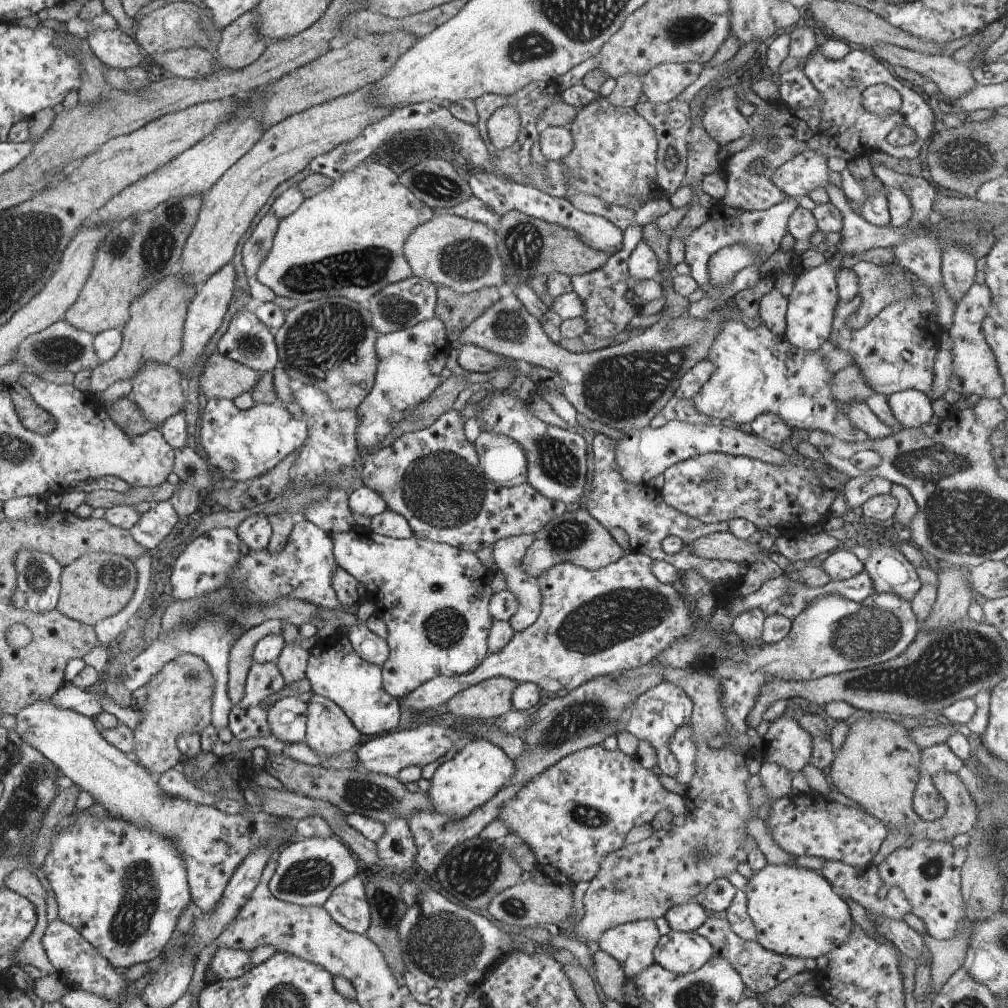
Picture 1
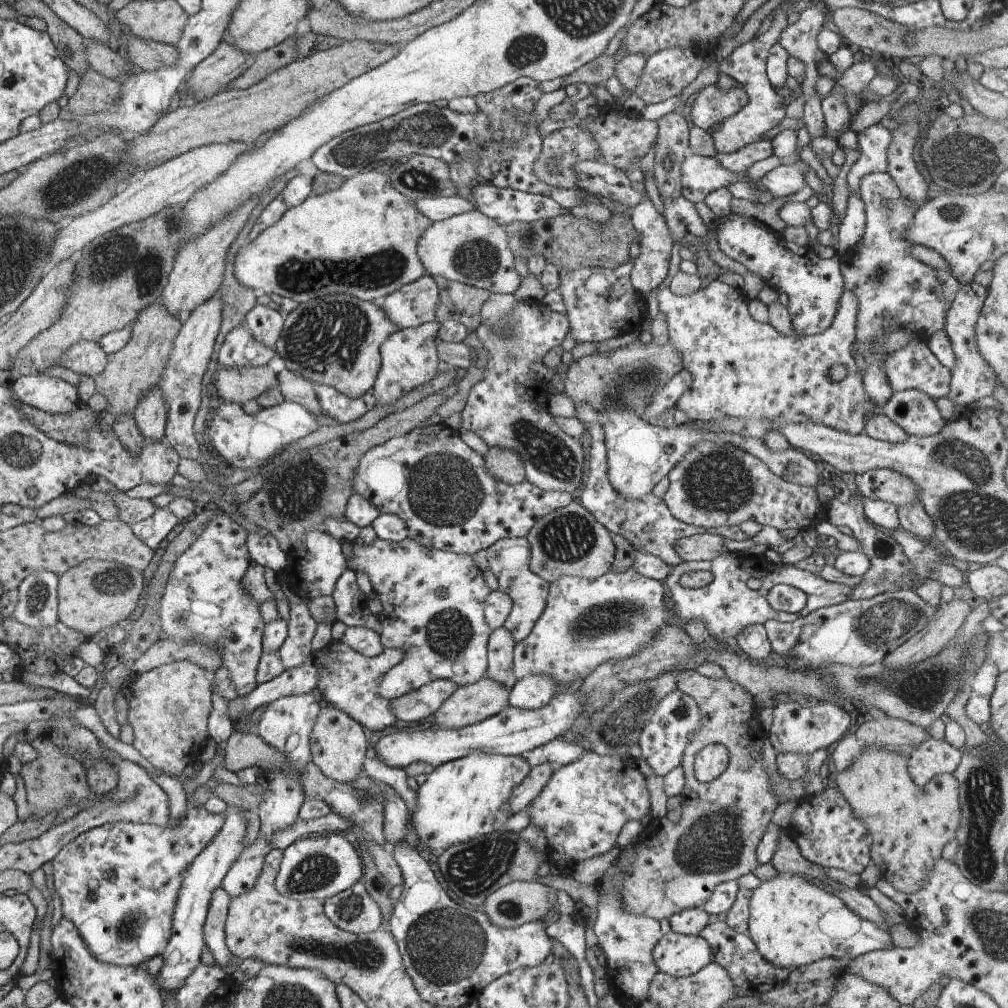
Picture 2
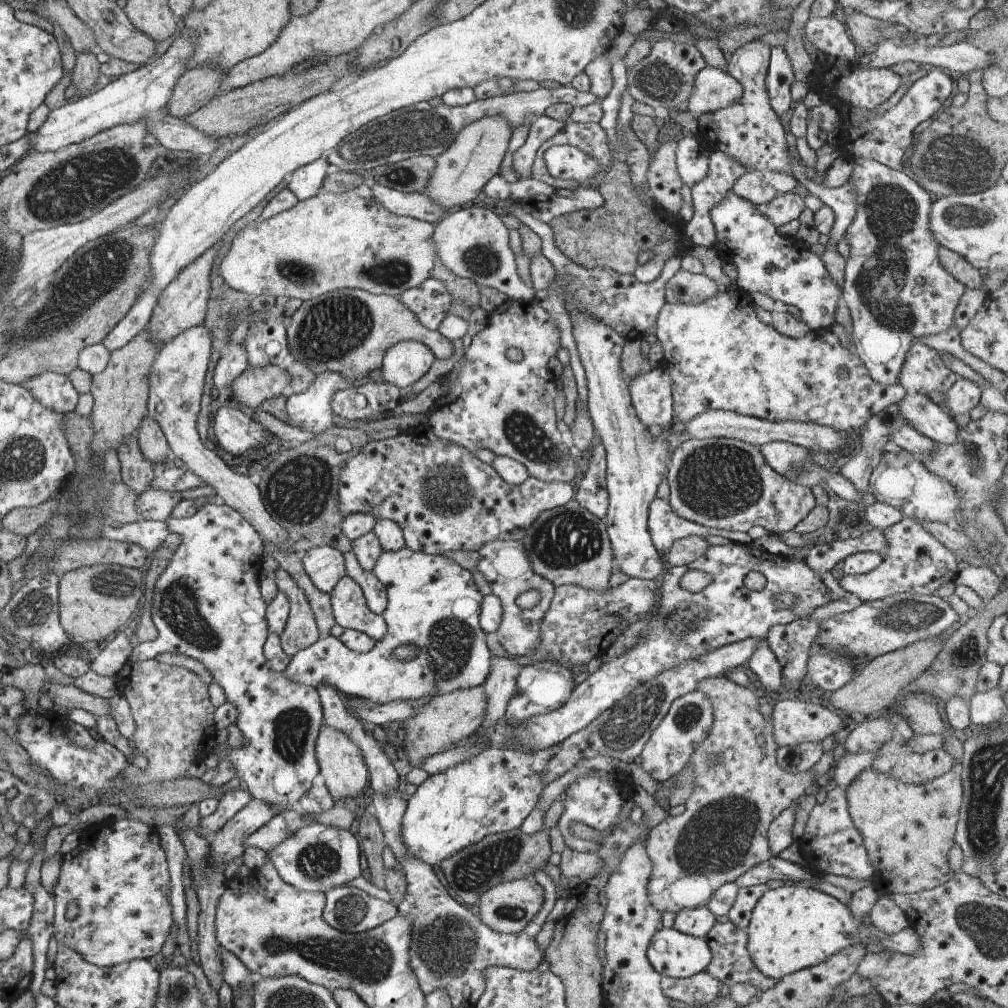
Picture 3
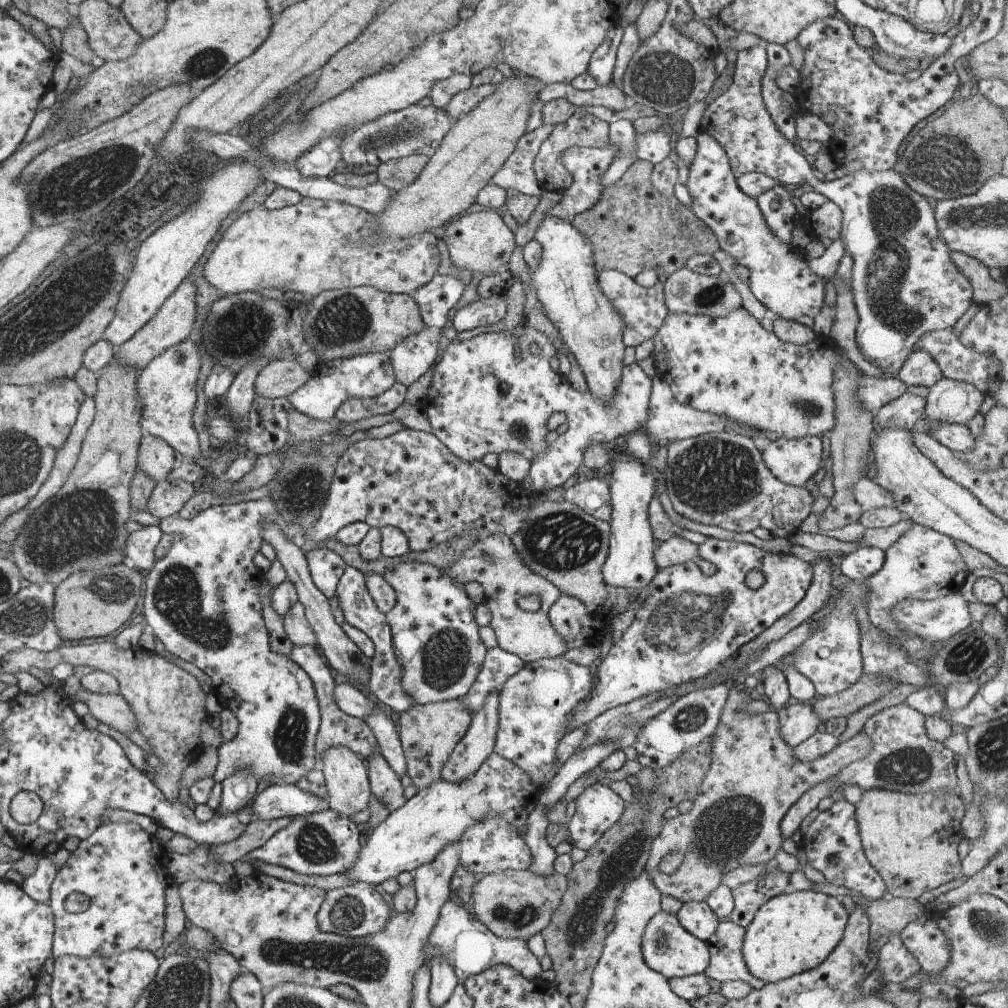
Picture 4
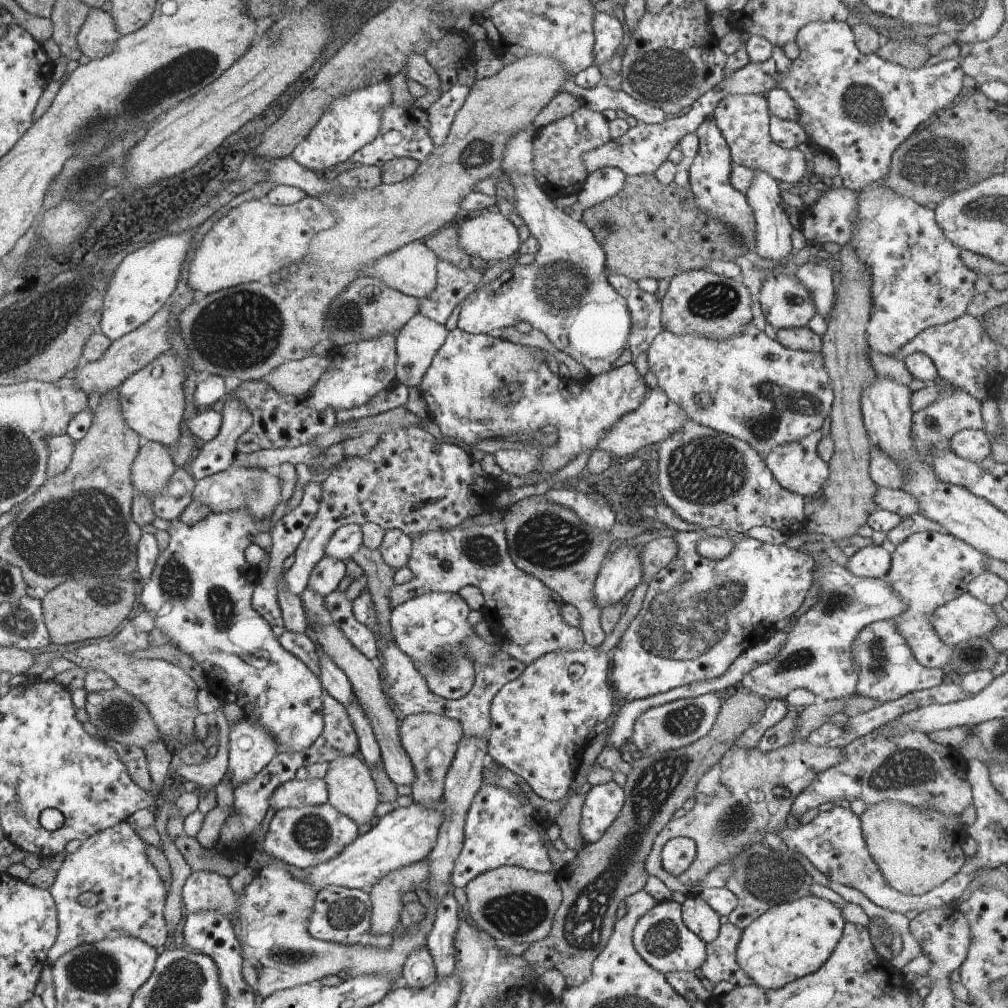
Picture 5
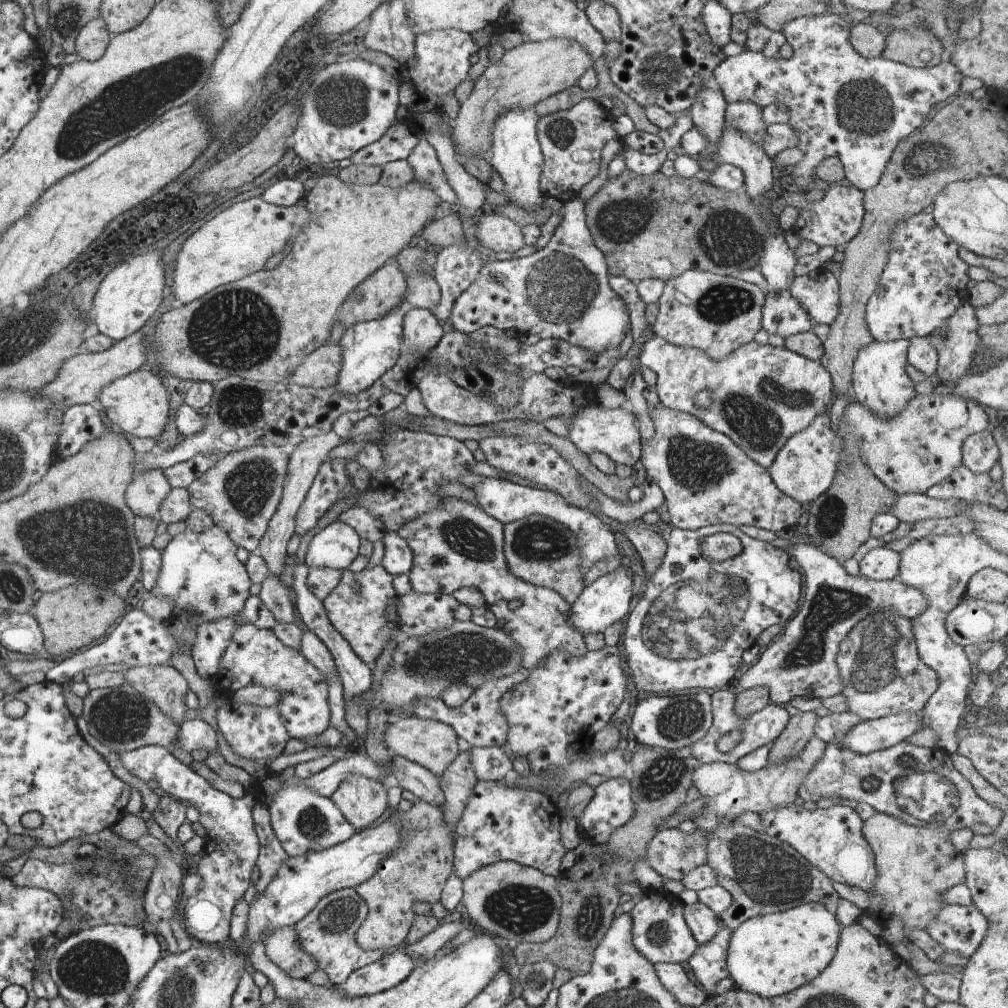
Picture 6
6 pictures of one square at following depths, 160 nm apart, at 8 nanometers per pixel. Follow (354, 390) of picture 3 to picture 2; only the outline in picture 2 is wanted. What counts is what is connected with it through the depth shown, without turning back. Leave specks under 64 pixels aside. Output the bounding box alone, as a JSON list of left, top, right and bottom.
[317,385,376,424]

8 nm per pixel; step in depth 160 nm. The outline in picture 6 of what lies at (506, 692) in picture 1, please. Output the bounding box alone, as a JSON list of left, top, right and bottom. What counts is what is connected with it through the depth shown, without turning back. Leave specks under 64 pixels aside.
[355,714,461,950]

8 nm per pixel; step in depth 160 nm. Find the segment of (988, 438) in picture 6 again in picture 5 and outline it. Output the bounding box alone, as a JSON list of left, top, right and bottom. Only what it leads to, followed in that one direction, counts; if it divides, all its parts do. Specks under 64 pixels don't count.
[951,429,991,462]

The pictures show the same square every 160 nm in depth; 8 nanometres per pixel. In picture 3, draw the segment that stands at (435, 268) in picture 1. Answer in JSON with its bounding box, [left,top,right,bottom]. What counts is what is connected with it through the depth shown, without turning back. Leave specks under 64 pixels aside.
[432,203,535,302]

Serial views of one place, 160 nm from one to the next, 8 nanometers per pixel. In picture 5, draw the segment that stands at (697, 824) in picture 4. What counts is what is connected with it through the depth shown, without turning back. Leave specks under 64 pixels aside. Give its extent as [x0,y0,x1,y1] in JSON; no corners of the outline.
[645,741,843,896]

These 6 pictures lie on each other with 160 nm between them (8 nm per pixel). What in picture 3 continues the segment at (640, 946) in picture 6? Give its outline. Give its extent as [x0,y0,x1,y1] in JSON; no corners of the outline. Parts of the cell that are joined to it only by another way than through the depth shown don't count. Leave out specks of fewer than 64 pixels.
[646,927,712,979]

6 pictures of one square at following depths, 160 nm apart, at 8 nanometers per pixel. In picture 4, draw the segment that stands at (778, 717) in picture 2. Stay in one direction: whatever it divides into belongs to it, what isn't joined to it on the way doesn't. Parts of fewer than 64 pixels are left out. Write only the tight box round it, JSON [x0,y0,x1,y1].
[776,702,826,748]

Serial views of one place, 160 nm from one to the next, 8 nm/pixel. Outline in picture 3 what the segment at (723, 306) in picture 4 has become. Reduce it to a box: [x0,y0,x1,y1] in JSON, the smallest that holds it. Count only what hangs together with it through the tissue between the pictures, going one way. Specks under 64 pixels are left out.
[665,270,721,304]

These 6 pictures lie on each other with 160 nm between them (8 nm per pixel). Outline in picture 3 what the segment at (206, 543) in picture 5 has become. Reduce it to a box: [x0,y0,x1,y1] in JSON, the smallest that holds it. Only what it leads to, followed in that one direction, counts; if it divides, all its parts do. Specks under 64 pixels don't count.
[129,501,324,813]

